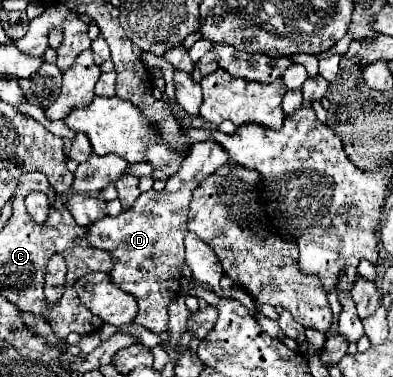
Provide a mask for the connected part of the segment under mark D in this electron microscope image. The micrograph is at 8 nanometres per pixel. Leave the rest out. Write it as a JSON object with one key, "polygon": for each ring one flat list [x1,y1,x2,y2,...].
{"polygon":[[208,139,202,143,194,143,190,149,190,155,182,161,182,167,176,175,172,175,166,181,164,191,146,191,138,197,138,201,128,209,122,211,118,217,104,217,96,223,92,223,92,227,88,229,88,241,94,247,106,249,114,255,116,265,110,271,112,281,124,289,126,293,134,295,138,301,138,315,136,315,136,323,144,325,146,329,150,329,152,333,162,333,168,327,168,305,172,299,176,299,176,295,180,295,180,285,182,285,182,269,184,269,184,237,186,237,186,215,188,215,188,205,190,205,190,195,192,191,198,187,198,183,208,177,210,171,222,167,228,161,228,151,224,151,224,147,220,147,216,141]]}

